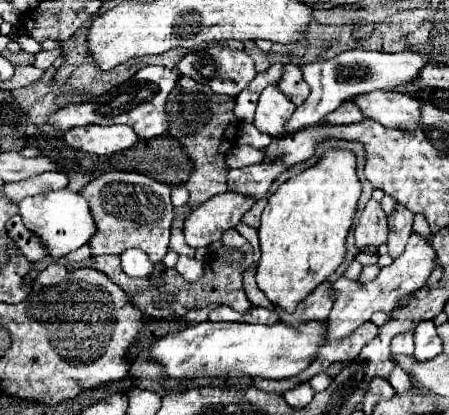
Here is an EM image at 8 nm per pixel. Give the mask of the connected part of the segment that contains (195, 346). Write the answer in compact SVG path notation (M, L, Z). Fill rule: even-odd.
M201 322L191 324L177 334L159 338L151 346L151 356L163 366L165 374L175 380L189 380L195 372L243 372L251 378L263 376L271 380L297 376L317 358L319 348L327 338L325 322L305 322L293 328L285 322L273 326L229 324L229 322Z

